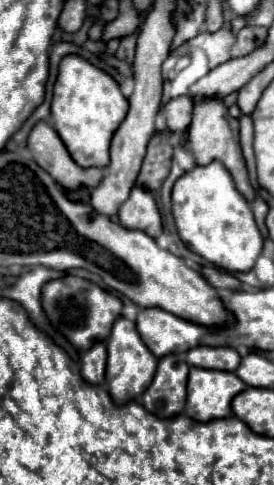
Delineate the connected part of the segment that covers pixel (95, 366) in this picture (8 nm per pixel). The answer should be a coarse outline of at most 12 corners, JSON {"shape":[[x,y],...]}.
{"shape":[[96,342],[82,356],[82,374],[104,384],[106,344]]}

